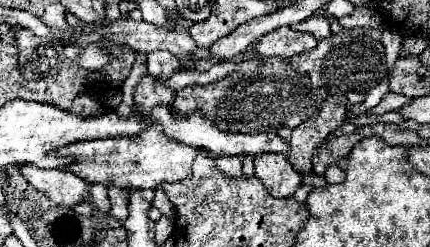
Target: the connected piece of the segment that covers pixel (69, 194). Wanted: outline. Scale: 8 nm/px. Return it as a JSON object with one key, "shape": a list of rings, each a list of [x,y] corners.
{"shape":[[[20,165],[24,179],[48,199],[62,207],[72,207],[88,199],[88,185],[84,179],[66,169],[38,169],[34,165]]]}

